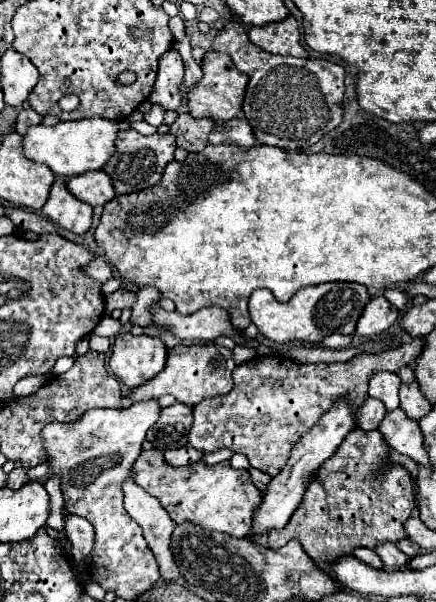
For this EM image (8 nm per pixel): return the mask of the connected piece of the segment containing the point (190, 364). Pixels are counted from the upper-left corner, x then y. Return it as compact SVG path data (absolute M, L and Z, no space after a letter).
M179 344L167 352L167 364L161 370L161 374L155 376L153 380L149 380L149 384L141 384L141 388L133 388L129 398L133 402L145 402L151 398L159 398L163 394L171 394L181 404L193 408L205 398L213 398L213 396L229 392L233 388L233 378L231 378L233 370L235 370L233 352L225 346L217 346L217 344L185 346L185 344Z

